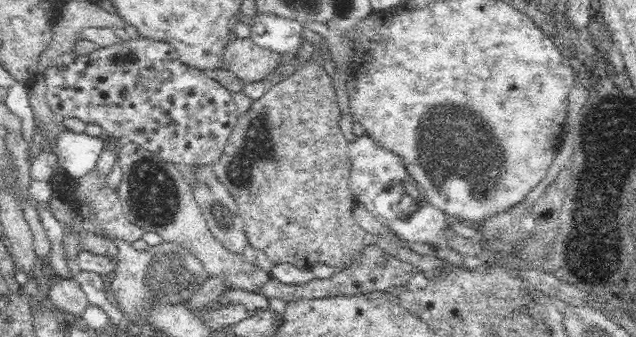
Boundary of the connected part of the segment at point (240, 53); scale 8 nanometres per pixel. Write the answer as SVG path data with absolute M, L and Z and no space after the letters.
M251 38L229 41L223 53L225 69L233 71L242 81L264 81L276 69L282 56L258 46Z

